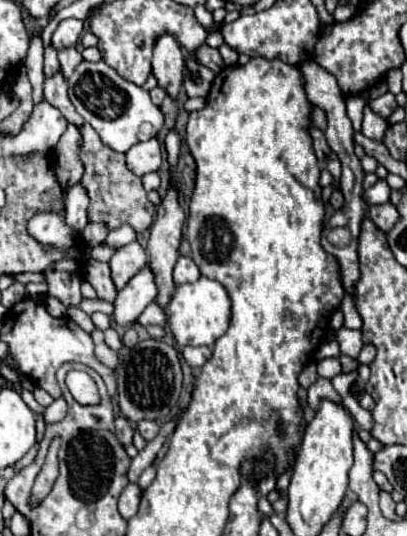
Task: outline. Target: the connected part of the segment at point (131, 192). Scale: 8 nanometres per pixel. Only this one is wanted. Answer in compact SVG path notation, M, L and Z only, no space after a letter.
M57 73L55 77L45 81L45 99L63 113L67 123L73 123L81 131L83 143L79 147L79 161L83 163L83 169L85 169L83 177L81 177L81 185L85 187L85 191L89 195L89 209L87 209L89 221L105 223L109 231L113 231L125 223L131 225L137 233L149 229L155 219L155 205L147 199L141 177L137 177L133 171L127 169L123 153L117 153L117 151L109 149L107 145L103 145L99 135L95 133L95 129L91 129L83 121L83 117L79 117L79 113L75 111L75 107L71 105L69 97L67 97L67 81L61 73Z

